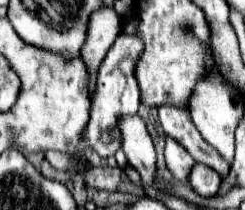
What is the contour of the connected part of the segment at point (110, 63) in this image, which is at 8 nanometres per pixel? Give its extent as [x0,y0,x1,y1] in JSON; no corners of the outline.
[85,32,145,158]

